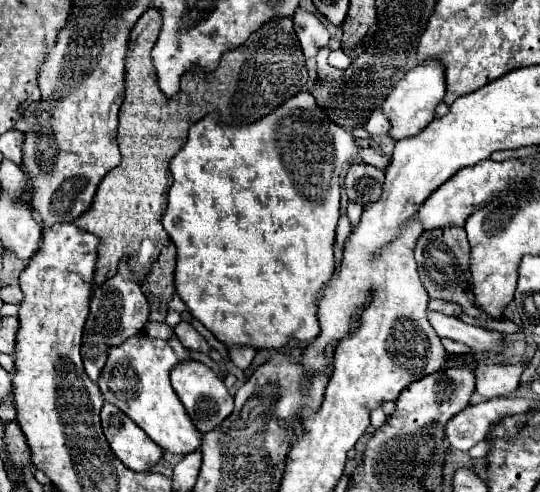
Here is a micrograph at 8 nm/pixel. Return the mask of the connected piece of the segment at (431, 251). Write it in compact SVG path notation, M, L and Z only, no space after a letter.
M444 228L444 230L426 230L418 238L416 246L416 262L418 262L418 274L428 290L430 298L444 298L450 302L456 302L464 308L464 314L472 318L482 318L490 320L490 316L482 314L474 302L472 302L472 292L470 292L470 262L468 262L470 246L466 240L464 228Z

